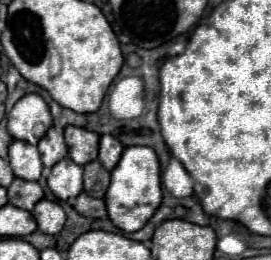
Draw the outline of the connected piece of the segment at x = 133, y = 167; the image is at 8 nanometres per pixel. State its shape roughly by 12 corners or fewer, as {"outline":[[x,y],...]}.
{"outline":[[128,146],[112,170],[108,216],[140,230],[162,202],[160,162]]}

